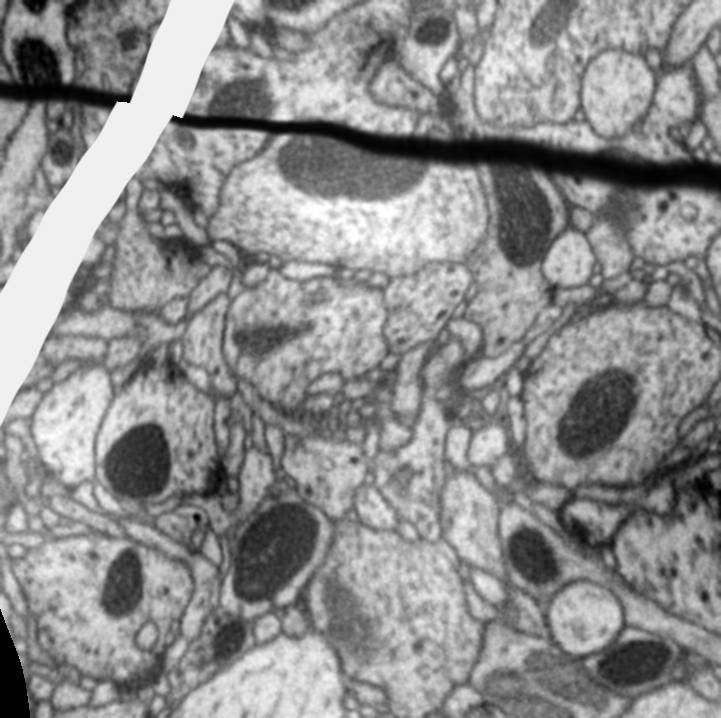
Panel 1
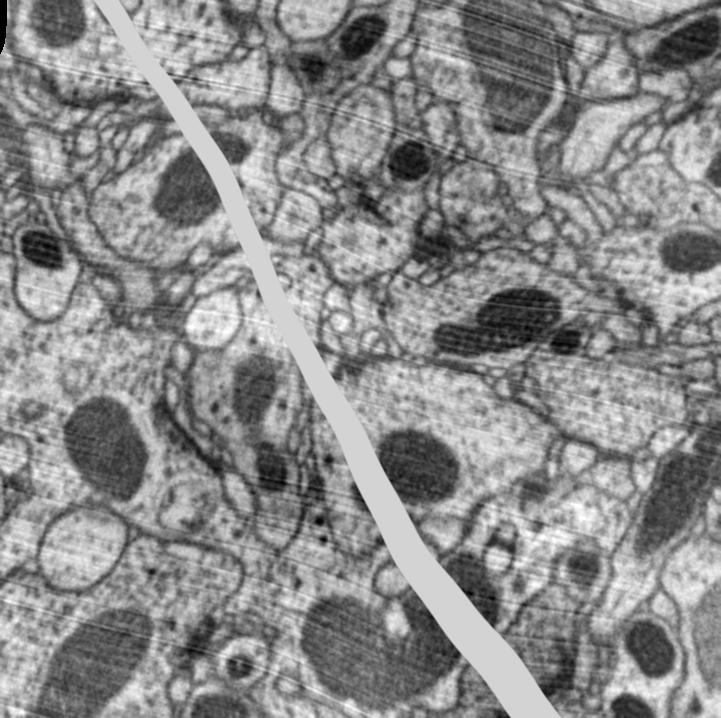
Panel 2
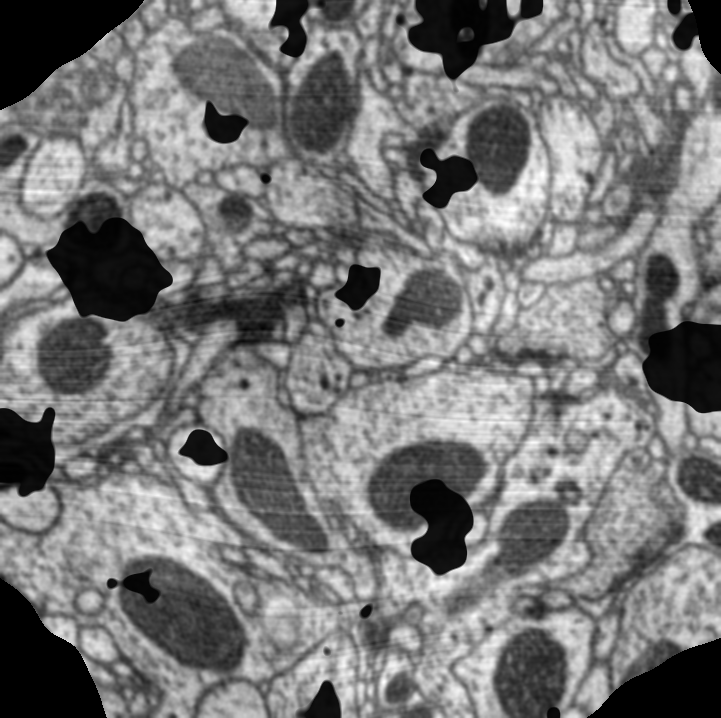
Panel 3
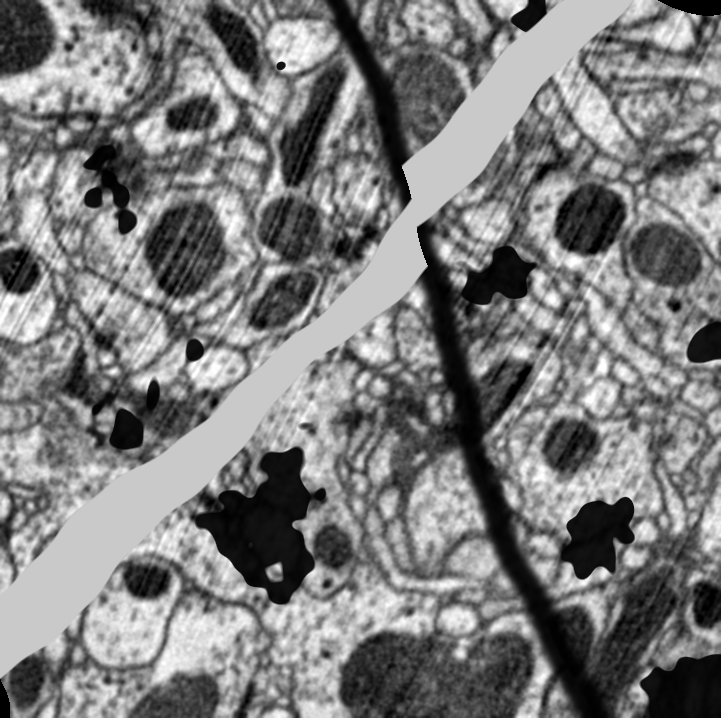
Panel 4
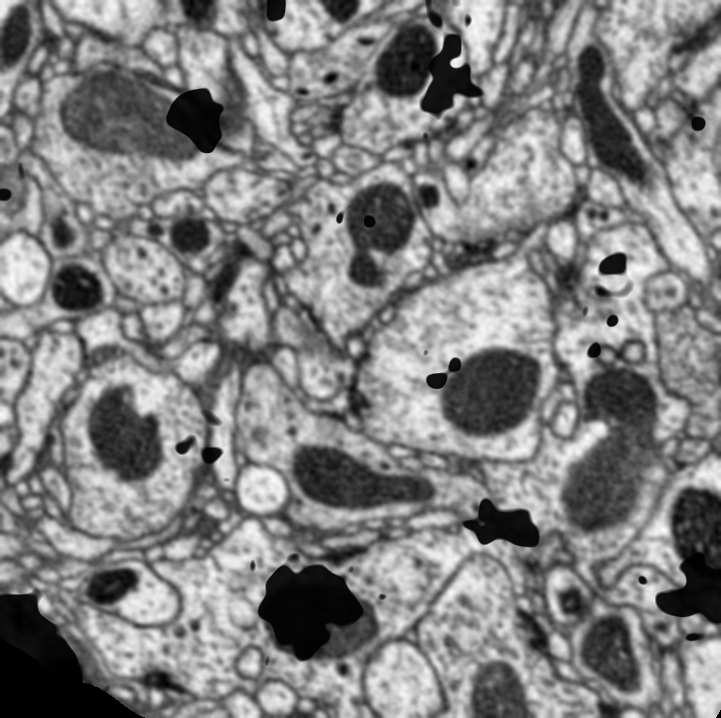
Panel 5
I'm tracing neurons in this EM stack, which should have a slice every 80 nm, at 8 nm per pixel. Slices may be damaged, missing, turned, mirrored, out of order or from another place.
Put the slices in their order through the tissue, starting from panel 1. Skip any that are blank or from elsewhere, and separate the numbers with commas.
1, 3, 5, 2, 4

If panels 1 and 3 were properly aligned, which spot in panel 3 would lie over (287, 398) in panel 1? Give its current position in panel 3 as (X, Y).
(378, 255)

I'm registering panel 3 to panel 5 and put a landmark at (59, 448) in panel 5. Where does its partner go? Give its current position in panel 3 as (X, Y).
(3, 346)

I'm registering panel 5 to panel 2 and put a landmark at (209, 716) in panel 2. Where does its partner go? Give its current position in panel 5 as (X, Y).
(606, 662)

